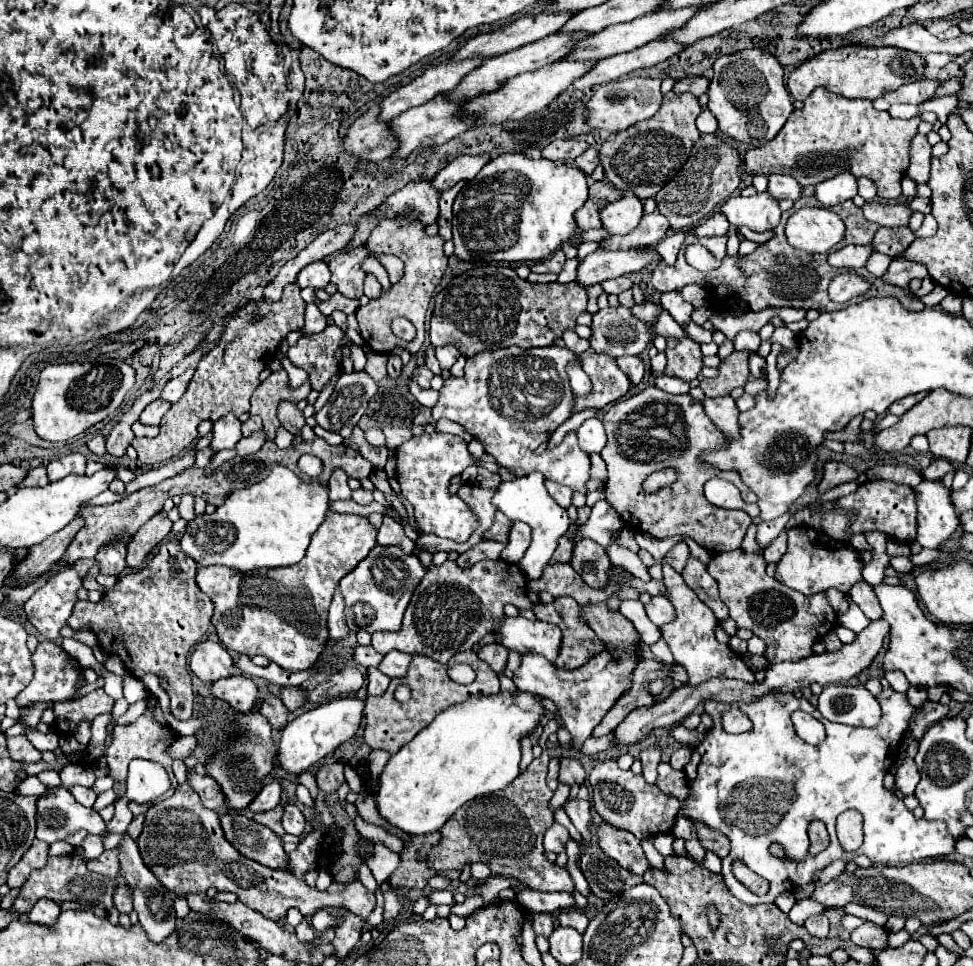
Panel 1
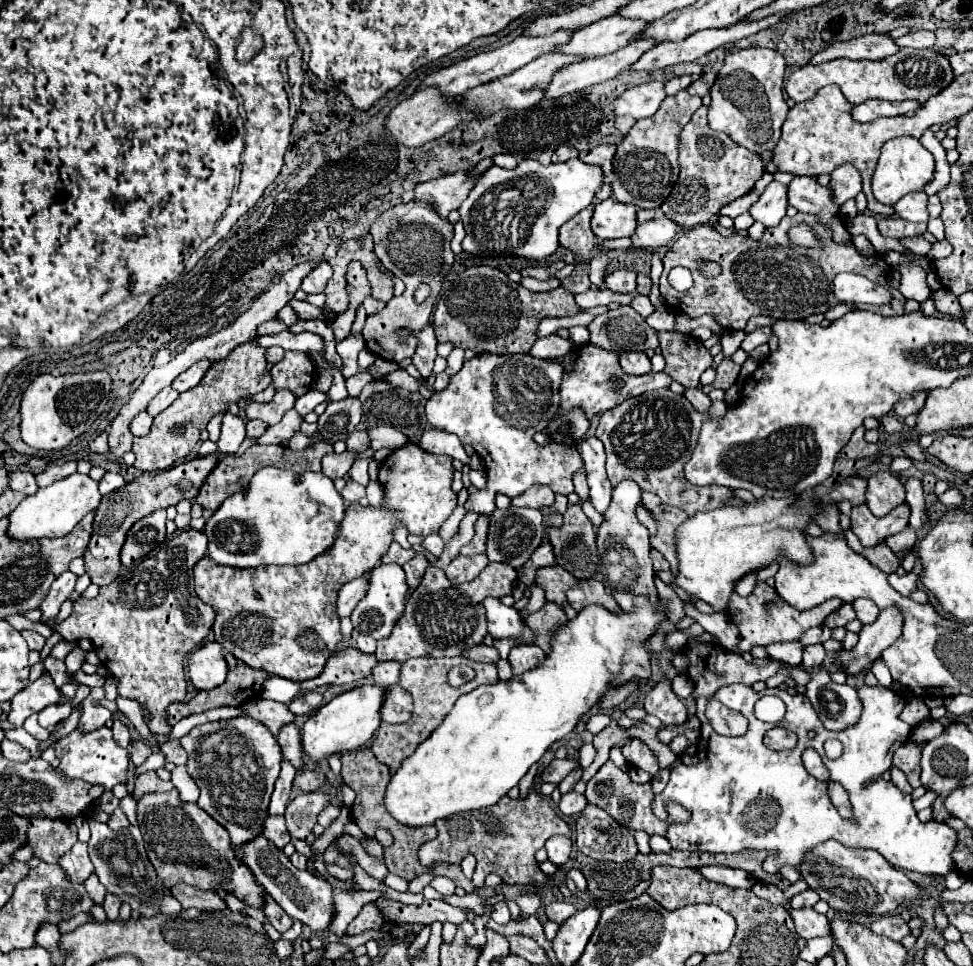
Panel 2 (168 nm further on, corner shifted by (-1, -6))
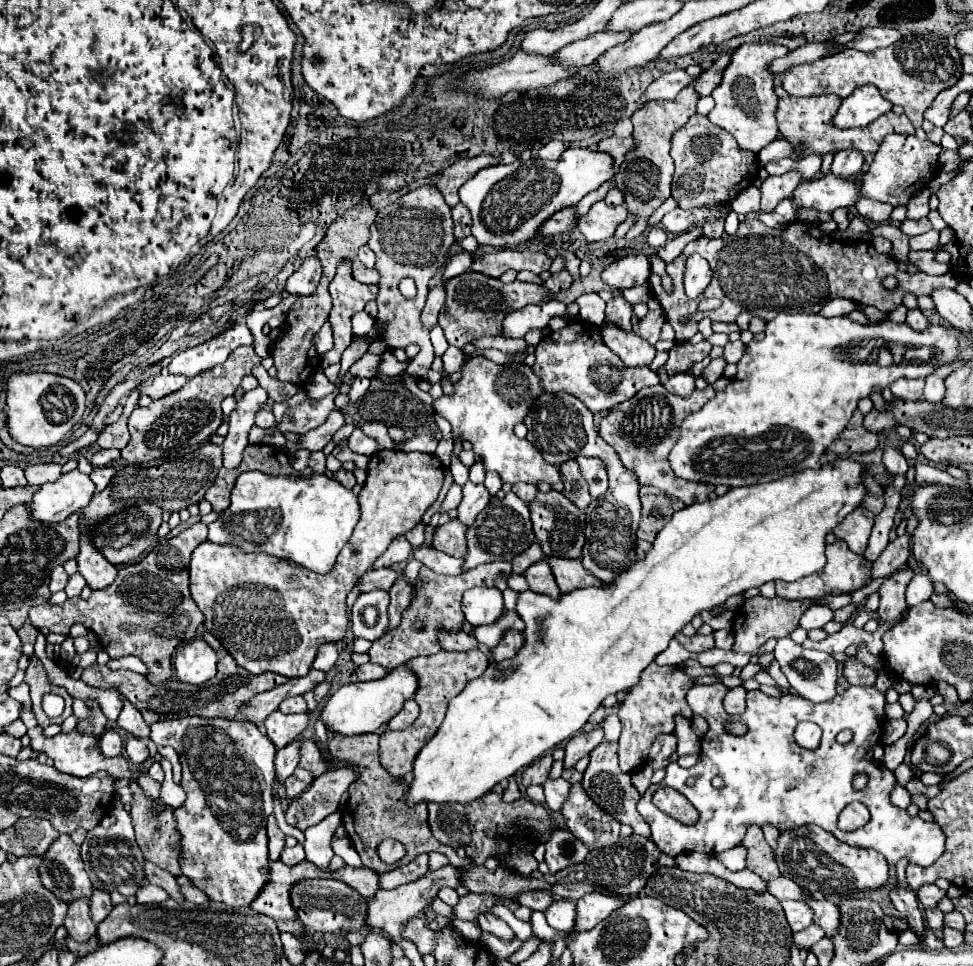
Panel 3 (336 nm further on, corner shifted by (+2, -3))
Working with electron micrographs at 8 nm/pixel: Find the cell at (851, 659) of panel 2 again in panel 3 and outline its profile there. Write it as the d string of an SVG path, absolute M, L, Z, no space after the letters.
M902 568L896 574L892 574L878 590L880 594L880 608L878 608L878 622L896 622L902 618L906 610L904 590L908 582L912 580L914 572L910 568Z

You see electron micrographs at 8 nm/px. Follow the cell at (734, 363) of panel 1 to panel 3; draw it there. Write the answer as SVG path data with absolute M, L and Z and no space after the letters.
M716 358L716 360L712 360L706 368L704 368L704 372L702 372L702 378L708 382L708 384L714 384L722 374L724 374L724 368L726 368L726 360L724 358Z

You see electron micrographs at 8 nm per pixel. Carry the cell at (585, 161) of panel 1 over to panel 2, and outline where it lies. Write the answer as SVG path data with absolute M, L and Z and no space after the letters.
M597 145L589 153L579 153L579 159L583 159L589 165L599 165L605 175L611 173L613 169L613 157L615 157L617 145Z

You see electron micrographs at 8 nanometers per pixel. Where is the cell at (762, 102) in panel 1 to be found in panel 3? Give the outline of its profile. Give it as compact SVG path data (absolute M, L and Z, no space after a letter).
M742 44L732 52L732 60L724 70L722 82L714 88L712 98L716 106L708 114L708 120L726 132L730 132L738 146L744 150L760 152L764 146L778 138L778 124L776 124L776 110L778 110L778 96L774 92L774 74L768 66L784 56L788 48L778 44Z

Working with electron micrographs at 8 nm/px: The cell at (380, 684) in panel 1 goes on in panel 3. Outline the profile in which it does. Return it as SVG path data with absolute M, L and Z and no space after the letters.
M408 698L404 708L388 722L390 730L404 730L406 726L410 726L414 720L418 718L418 704L414 702L414 698Z

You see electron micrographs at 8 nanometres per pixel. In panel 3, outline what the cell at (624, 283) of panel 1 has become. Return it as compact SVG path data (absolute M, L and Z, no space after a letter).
M644 254L620 258L618 262L610 264L602 272L602 280L616 290L626 290L626 288L638 286L638 284L646 282L648 276L650 276L650 262Z

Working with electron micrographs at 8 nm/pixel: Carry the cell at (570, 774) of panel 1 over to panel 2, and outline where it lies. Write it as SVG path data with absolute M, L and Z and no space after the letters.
M553 759L553 761L543 769L541 781L559 785L559 783L565 779L565 775L567 775L573 767L577 767L577 763L571 761L571 759Z

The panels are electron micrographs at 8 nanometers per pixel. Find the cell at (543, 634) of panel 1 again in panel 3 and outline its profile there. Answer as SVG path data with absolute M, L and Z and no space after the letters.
M472 588L470 592L464 592L462 608L470 624L494 624L504 614L502 592L498 588L478 588L478 592L476 588Z

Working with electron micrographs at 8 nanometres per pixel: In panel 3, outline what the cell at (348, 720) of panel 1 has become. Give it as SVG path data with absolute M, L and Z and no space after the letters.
M406 666L390 670L384 680L344 684L326 700L324 708L320 710L320 720L330 732L340 736L370 734L376 732L380 726L384 726L392 716L396 716L404 700L414 696L416 688L418 688L418 680Z

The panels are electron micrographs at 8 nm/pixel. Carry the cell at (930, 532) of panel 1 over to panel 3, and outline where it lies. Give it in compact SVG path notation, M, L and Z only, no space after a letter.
M886 448L884 450L884 466L890 474L900 474L900 476L906 476L910 466L908 466L908 460L902 456L900 450L894 450L894 448Z

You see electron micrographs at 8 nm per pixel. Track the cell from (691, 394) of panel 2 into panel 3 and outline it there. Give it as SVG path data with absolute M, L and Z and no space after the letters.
M676 374L664 384L664 388L672 394L678 394L678 396L690 396L696 390L692 374Z

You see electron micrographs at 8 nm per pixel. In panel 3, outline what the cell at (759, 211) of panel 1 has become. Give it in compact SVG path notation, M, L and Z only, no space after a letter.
M790 172L790 174L782 174L782 176L768 176L760 186L760 192L762 192L760 210L764 214L774 212L778 202L792 196L792 192L794 192L796 184L800 184L800 180L802 178L798 172Z

